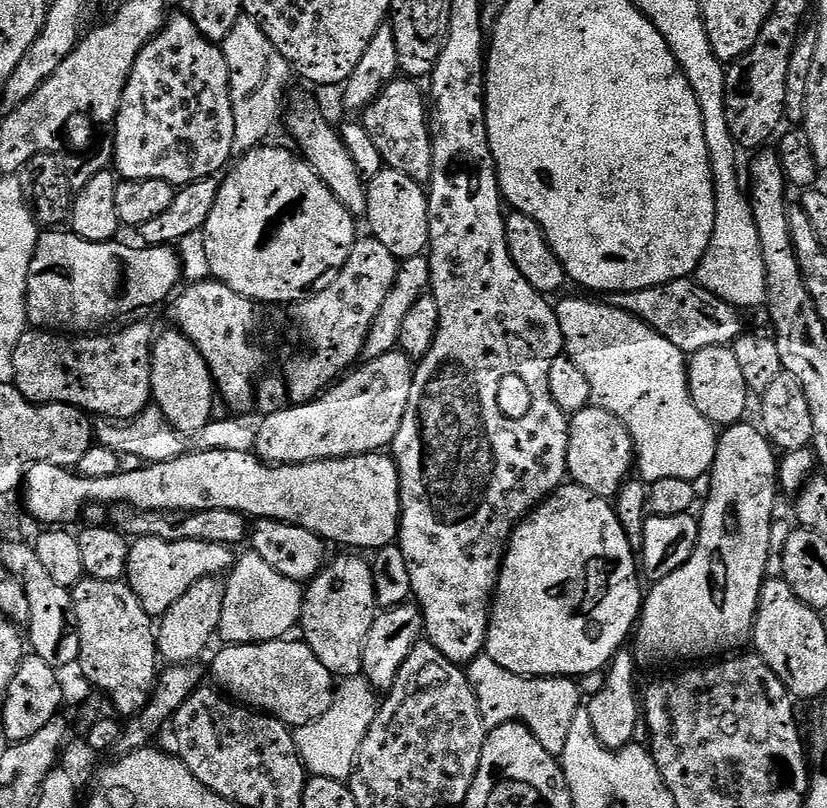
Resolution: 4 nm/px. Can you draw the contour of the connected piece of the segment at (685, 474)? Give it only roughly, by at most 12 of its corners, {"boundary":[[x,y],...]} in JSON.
{"boundary":[[611,303],[555,309],[639,479],[696,482],[718,428],[686,353]]}

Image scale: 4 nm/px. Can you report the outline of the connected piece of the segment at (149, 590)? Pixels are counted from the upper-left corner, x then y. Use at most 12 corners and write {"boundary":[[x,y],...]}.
{"boundary":[[131,541],[126,582],[159,618],[233,567],[214,542]]}

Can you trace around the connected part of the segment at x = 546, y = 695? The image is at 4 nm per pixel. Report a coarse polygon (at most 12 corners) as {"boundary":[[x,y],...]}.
{"boundary":[[481,654],[472,689],[490,730],[525,724],[559,757],[580,688]]}

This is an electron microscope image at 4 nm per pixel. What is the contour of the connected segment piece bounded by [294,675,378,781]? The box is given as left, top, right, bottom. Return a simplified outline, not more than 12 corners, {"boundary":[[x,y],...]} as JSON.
{"boundary":[[363,675],[295,729],[313,776],[347,781],[378,711]]}

